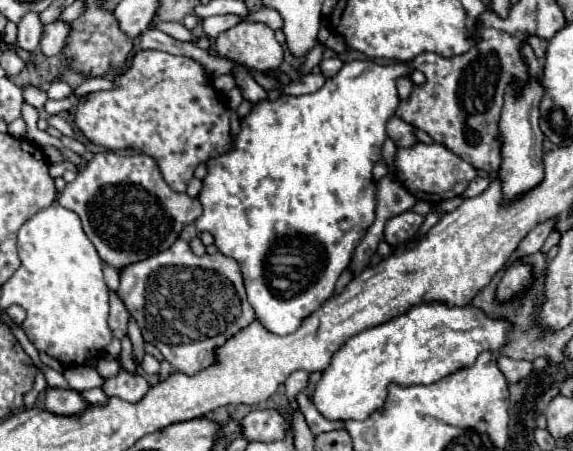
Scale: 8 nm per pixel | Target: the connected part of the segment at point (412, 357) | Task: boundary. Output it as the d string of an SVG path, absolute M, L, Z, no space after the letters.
M420 303L410 307L406 313L394 317L388 323L366 329L354 335L348 343L344 343L332 357L332 363L322 373L320 383L314 389L312 401L316 409L330 421L350 421L350 419L366 419L374 409L378 409L386 399L386 389L390 383L396 385L430 385L438 379L460 371L464 367L472 367L476 357L482 351L500 351L508 343L510 323L506 319L492 319L482 309L474 305L466 307L448 307L446 303Z

